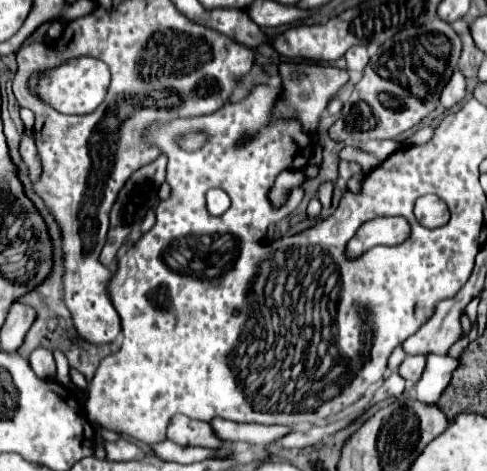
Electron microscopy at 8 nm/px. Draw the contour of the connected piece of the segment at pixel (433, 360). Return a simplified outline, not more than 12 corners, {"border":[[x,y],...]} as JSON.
{"border":[[429,353],[417,399],[437,403],[459,359]]}

